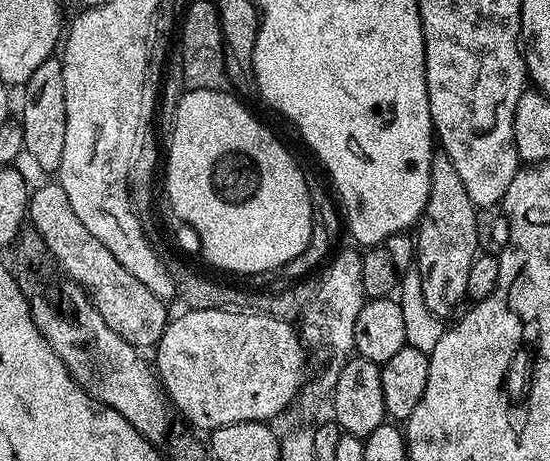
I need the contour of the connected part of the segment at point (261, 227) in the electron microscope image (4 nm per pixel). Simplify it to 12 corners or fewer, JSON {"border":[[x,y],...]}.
{"border":[[184,90],[169,211],[254,277],[311,240],[291,151],[227,93]]}

